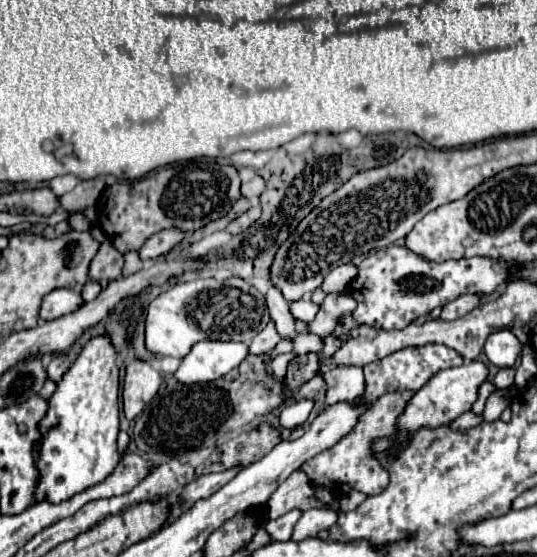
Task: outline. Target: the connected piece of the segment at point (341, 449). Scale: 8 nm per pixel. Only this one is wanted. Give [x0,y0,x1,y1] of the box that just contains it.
[302,392,414,494]

